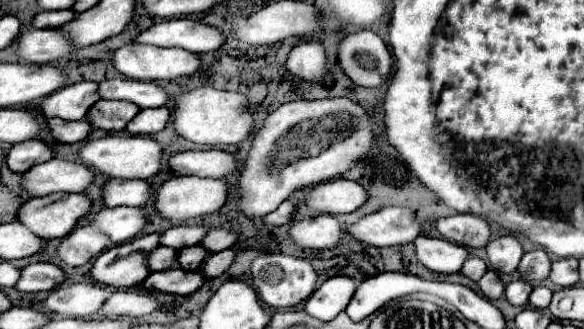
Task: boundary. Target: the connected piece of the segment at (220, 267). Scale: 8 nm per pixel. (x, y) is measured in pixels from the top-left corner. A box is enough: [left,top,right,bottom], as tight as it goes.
[201,249,235,279]

